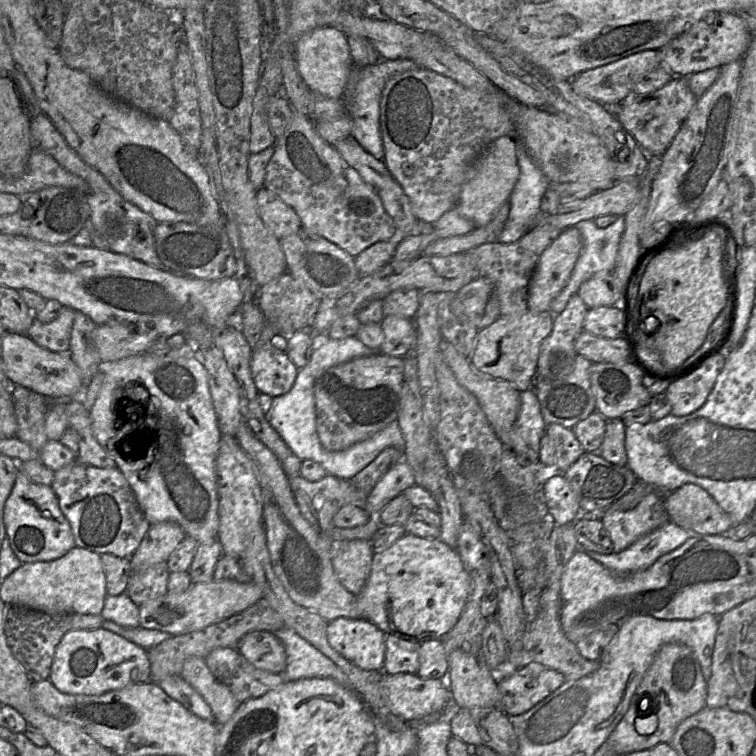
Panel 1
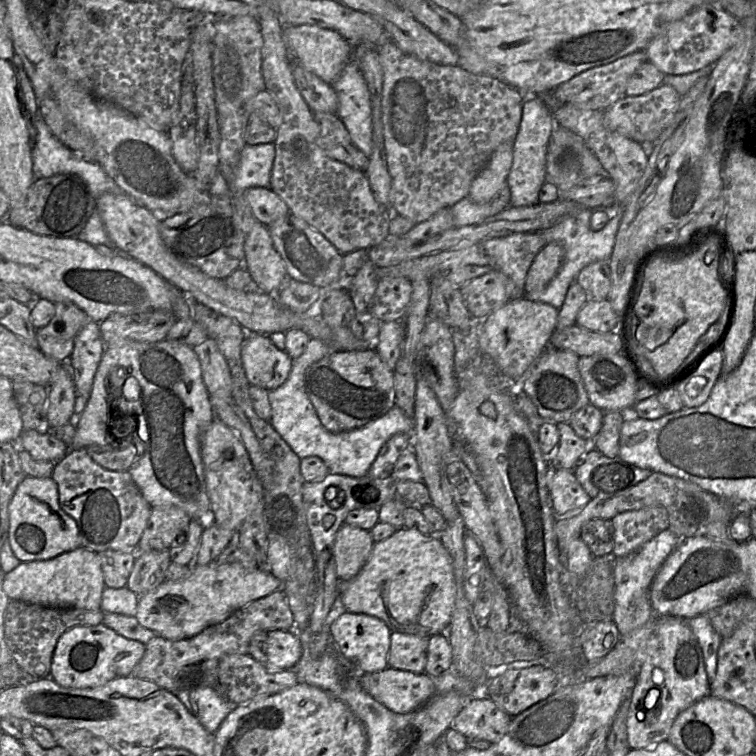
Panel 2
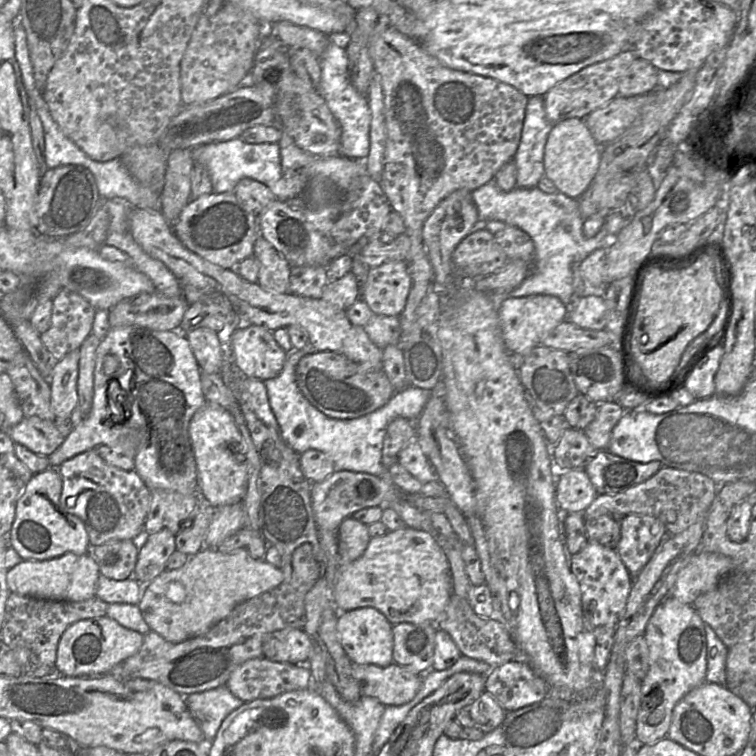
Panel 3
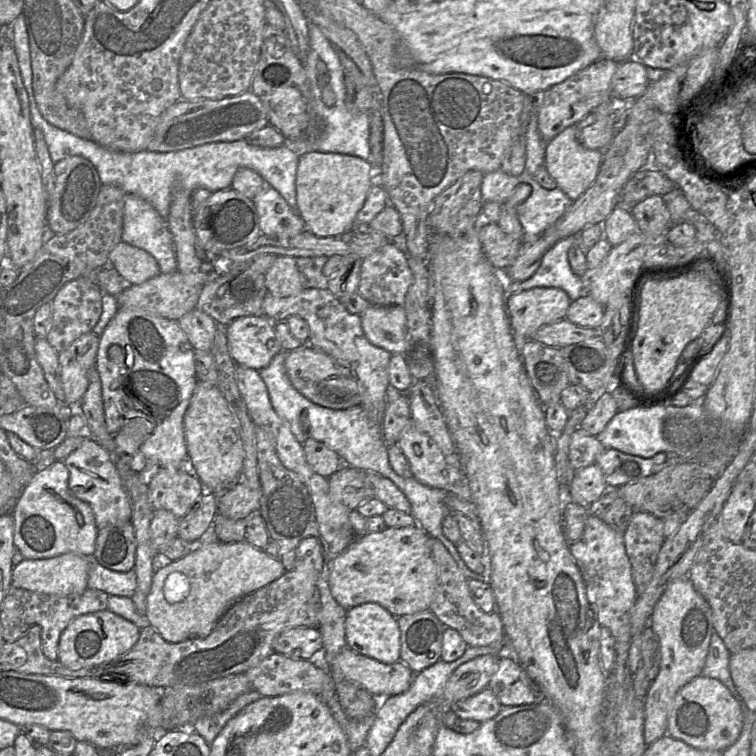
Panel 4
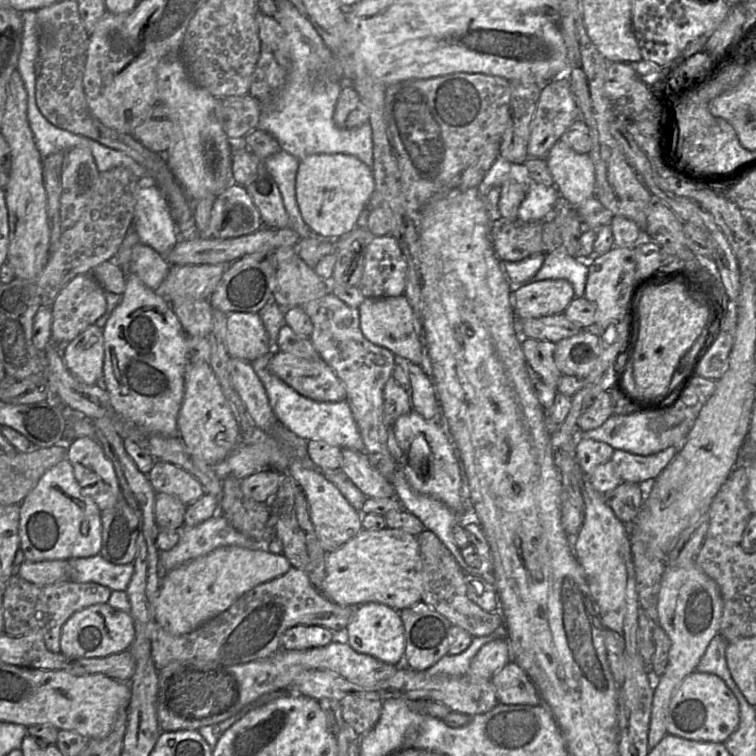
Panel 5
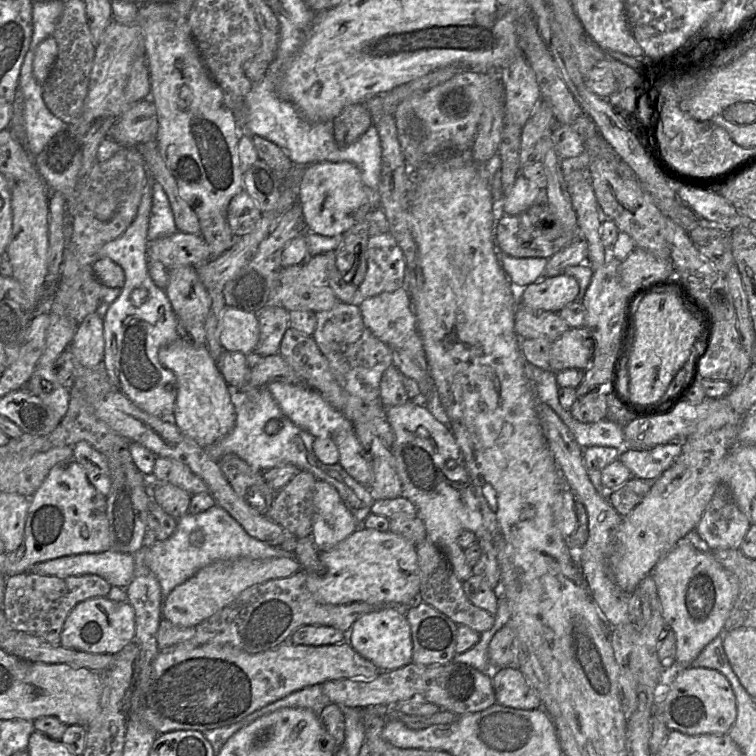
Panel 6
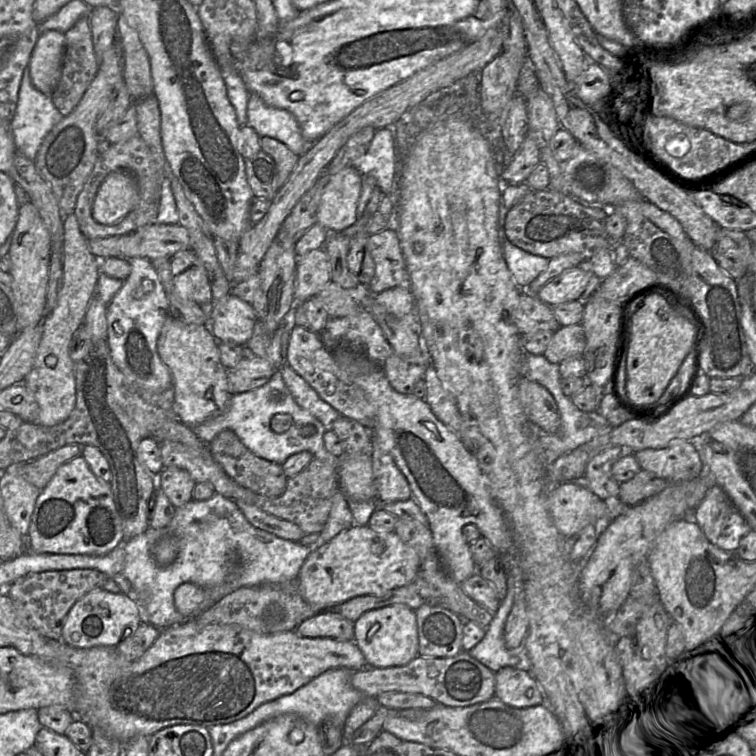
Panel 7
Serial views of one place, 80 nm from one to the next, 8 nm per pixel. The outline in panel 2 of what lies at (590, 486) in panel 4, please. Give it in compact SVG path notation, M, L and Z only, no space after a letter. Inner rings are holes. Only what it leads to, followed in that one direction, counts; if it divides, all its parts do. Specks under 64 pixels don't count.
M568 470L556 471L549 492L553 510L558 517L572 516L592 500L574 473Z

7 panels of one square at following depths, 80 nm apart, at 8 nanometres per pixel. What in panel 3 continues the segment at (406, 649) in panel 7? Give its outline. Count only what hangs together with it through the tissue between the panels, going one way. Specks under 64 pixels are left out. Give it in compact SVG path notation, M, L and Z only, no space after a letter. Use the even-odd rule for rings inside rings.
M363 607L340 612L337 631L342 647L353 664L384 668L393 663L393 625L375 608Z

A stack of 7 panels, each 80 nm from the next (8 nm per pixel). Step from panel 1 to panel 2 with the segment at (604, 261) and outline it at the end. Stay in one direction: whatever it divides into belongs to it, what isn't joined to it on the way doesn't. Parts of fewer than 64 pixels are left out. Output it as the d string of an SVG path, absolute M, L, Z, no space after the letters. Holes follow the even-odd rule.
M581 208L577 213L564 217L554 226L540 231L548 243L556 242L563 247L564 259L559 271L545 289L532 294L526 293L525 298L549 304L559 310L564 304L569 287L576 281L579 272L585 266L599 260L609 261L622 215L611 217L601 230L594 231L590 228L590 217L593 210Z

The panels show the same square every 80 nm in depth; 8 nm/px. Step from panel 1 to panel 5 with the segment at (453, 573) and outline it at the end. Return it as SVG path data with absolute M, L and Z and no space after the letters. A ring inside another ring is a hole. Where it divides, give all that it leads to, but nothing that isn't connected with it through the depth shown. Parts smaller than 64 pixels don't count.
M387 527L382 530L363 530L362 529L361 531L359 531L357 535L351 538L343 546L341 546L340 548L338 548L333 552L327 553L326 555L326 576L322 583L320 592L329 600L331 600L332 602L340 606L349 606L349 607L355 608L365 603L380 603L400 612L401 610L409 608L415 605L416 603L418 603L419 601L421 601L422 590L423 590L422 561L420 557L417 537L409 533L406 533L402 530L389 529Z

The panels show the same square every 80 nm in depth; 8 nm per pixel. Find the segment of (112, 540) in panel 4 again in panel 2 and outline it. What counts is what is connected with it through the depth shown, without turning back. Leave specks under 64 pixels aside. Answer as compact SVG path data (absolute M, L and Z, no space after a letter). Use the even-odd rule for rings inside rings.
M104 550L98 554L106 587L122 588L127 585L137 555L135 552Z

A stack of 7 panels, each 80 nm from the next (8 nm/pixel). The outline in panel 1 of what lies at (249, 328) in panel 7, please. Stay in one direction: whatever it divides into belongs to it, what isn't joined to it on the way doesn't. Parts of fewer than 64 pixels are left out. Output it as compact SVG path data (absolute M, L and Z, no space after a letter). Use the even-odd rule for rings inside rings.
M269 343L253 348L250 370L257 390L272 398L291 389L298 371L285 351L279 351Z

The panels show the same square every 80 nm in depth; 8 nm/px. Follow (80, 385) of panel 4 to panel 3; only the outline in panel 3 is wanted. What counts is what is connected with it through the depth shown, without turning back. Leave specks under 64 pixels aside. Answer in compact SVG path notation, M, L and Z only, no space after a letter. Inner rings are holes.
M79 348L57 361L51 375L51 407L56 417L69 417L78 406Z

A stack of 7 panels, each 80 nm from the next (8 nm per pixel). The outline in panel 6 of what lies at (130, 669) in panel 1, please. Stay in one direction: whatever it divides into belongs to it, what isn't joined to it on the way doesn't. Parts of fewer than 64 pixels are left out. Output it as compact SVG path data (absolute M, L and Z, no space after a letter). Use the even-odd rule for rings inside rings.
M94 597L77 604L67 616L60 644L69 649L93 654L115 654L134 640L135 612L128 601L115 602Z

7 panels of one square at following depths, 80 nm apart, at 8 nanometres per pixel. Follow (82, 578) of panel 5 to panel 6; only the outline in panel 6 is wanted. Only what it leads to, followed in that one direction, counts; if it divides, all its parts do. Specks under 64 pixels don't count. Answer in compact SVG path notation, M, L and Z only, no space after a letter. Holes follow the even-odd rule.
M108 550L55 558L36 564L33 570L38 574L58 577L94 574L111 586L124 589L135 576L135 561L133 554Z

